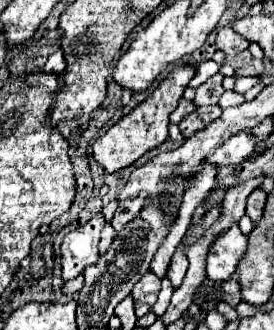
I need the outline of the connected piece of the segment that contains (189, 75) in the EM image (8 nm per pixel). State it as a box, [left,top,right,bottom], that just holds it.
[93,65,195,173]

